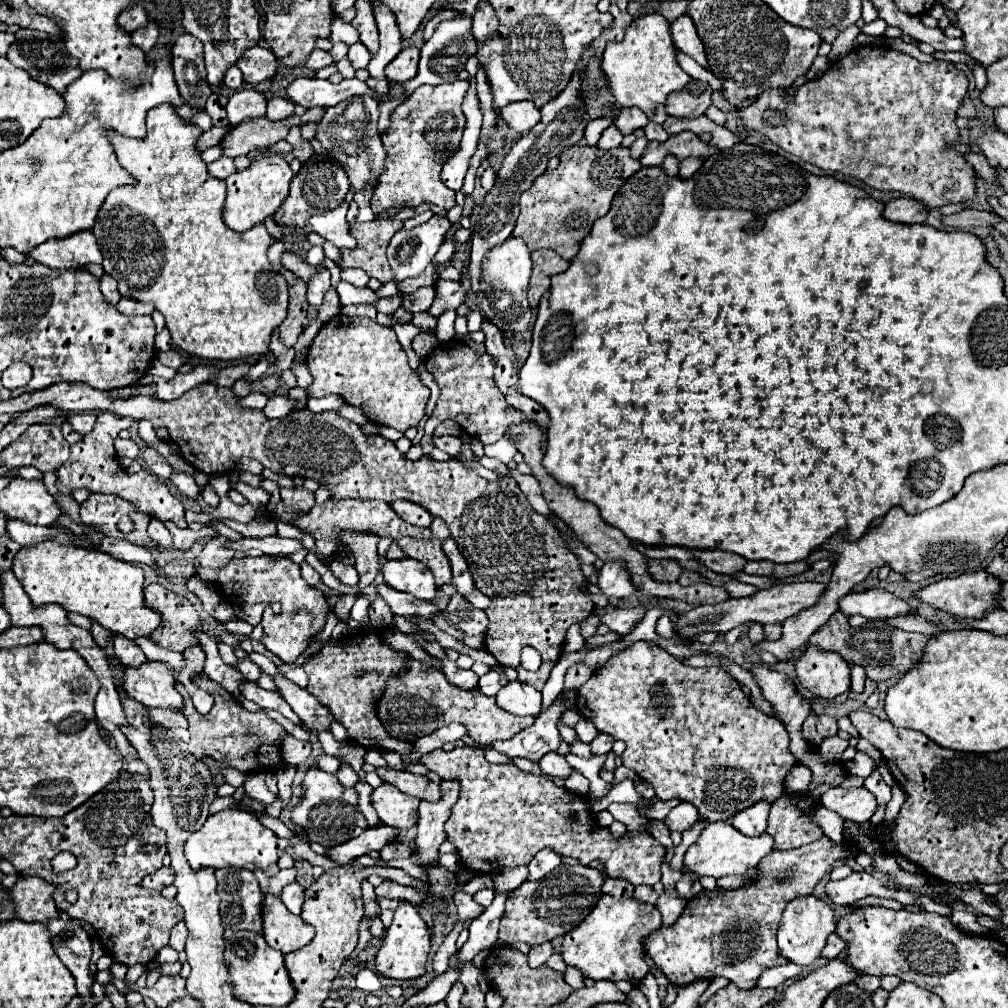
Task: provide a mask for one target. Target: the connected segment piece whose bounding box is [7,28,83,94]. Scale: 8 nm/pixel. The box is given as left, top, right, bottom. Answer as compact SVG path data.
M21 28L15 36L17 36L17 40L15 40L15 44L11 44L7 58L15 66L29 72L31 78L47 84L49 88L57 90L59 94L63 94L65 88L83 74L79 68L79 60L75 60L73 56L67 56L67 48L63 48L61 38L45 34L45 32L37 32L37 30L25 30L25 28Z

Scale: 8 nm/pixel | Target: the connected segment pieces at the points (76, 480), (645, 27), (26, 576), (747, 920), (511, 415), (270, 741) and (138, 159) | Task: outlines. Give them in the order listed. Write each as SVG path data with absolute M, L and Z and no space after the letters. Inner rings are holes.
M101 412L97 416L95 428L83 438L83 442L71 446L69 460L57 470L59 484L65 486L67 490L89 488L91 492L117 494L117 496L129 500L131 504L135 504L141 512L145 512L149 516L157 516L159 520L171 520L179 528L187 528L187 522L183 518L183 514L185 514L183 504L169 492L169 488L157 476L149 474L147 470L141 470L137 474L129 474L119 464L115 448L113 448L113 440L117 438L117 434L121 430L129 428L133 422L135 422L135 418L129 418L129 416L115 416L111 412Z
M645 14L641 18L635 18L631 22L631 26L625 30L625 38L621 42L607 42L607 48L603 54L603 72L609 80L609 90L615 96L617 106L641 108L649 120L661 124L668 134L678 134L688 130L695 134L705 132L719 134L719 136L711 138L711 144L719 146L721 150L733 148L735 144L741 142L741 138L737 134L729 132L725 126L711 122L704 114L693 119L671 118L665 114L665 98L671 92L683 90L689 82L689 76L679 68L669 24L661 14Z
M41 542L35 548L23 548L15 556L13 572L35 608L45 604L59 604L67 612L87 616L113 634L127 636L129 640L149 636L161 624L159 612L145 608L141 590L143 570L115 560L105 552L57 542Z
M823 836L817 842L807 844L803 848L785 850L785 852L773 850L771 854L767 854L761 860L759 868L763 870L763 874L757 880L753 880L751 884L747 884L745 888L739 888L739 890L719 890L719 888L703 890L697 898L687 902L683 914L679 916L679 920L673 926L653 932L645 940L645 950L649 952L653 962L663 970L663 974L669 978L669 982L675 986L687 986L695 980L703 980L703 978L711 980L715 976L723 976L729 982L733 982L735 986L739 986L743 990L751 990L751 988L755 988L755 982L763 970L789 962L787 958L783 958L779 954L777 938L775 938L785 906L803 894L811 894L815 884L827 874L827 870L835 862L845 860L851 854L853 854L853 848L845 848L843 844L833 846L827 836ZM779 874L785 874L785 878L789 878L789 880L779 882Z
M451 340L445 344L439 344L425 360L425 368L433 374L435 382L441 388L441 398L433 410L433 418L439 422L443 418L449 418L457 422L469 436L475 436L483 444L493 444L499 438L503 438L507 426L519 424L521 412L511 408L499 388L493 382L493 368L495 360L489 354L477 354L471 346L459 340Z
M193 672L191 680L215 698L215 704L213 704L211 712L209 714L199 714L193 708L193 702L187 696L187 690L183 688L183 684L181 682L175 684L177 692L183 696L183 710L181 712L185 714L187 722L189 722L189 734L191 734L189 752L199 762L203 762L205 758L213 758L217 762L219 768L211 772L215 786L225 784L225 778L221 774L223 768L235 768L243 774L255 774L255 772L269 772L269 770L281 768L285 764L283 756L281 756L281 744L283 744L287 732L279 722L271 720L263 712L245 710L227 690L223 690L217 682L209 680L203 672Z
M161 104L147 112L147 136L143 140L109 132L121 166L135 176L137 184L115 188L99 210L93 234L103 254L103 268L117 280L121 296L155 304L165 316L173 344L187 354L225 362L265 356L269 354L273 330L287 316L289 302L287 280L267 258L267 250L275 238L264 223L245 234L237 234L225 226L221 216L225 180L217 180L207 172L207 164L195 148L199 136L201 128L187 126L171 104Z

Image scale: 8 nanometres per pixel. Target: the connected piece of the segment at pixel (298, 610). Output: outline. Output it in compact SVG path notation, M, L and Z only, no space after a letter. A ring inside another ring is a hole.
M269 556L241 558L241 560L235 558L225 568L219 568L219 570L199 568L197 574L211 584L215 584L217 580L221 584L221 594L225 598L233 598L239 604L265 604L263 624L261 624L263 626L261 644L287 664L293 664L307 650L313 636L317 636L325 626L329 604L323 592L311 588L301 578L299 566L289 558L281 558L277 562L273 562ZM273 602L281 602L283 606L281 614L271 612Z

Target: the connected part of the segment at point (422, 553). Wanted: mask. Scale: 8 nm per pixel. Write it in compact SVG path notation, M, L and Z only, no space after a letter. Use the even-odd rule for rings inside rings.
M433 520L431 524L433 530L433 538L431 540L413 540L413 538L401 538L397 544L399 548L405 552L407 558L419 560L423 562L435 576L435 584L437 588L441 588L443 584L451 582L451 568L449 568L449 560L443 554L443 540L449 538L449 530L443 524L443 520Z

